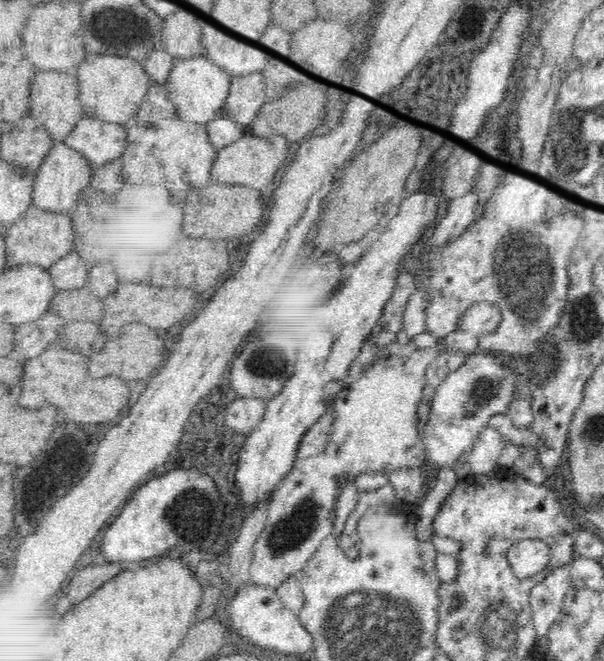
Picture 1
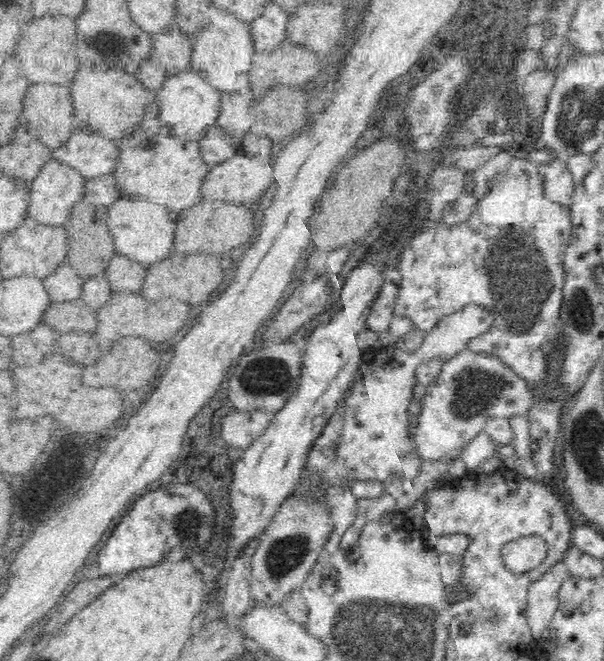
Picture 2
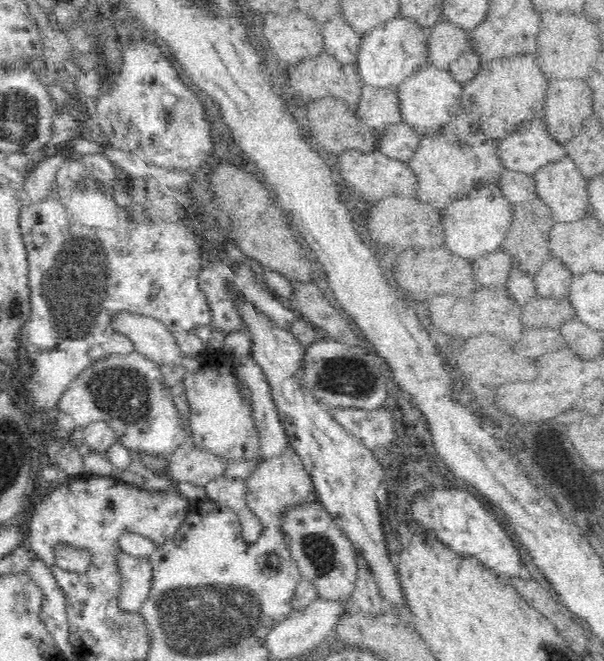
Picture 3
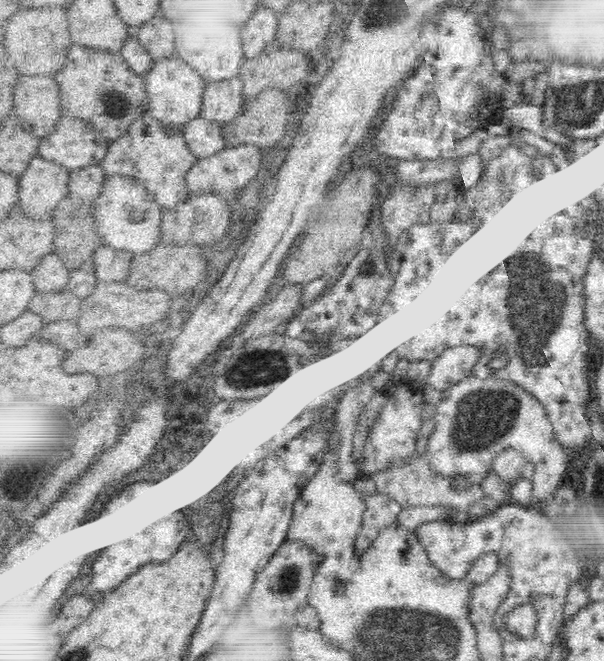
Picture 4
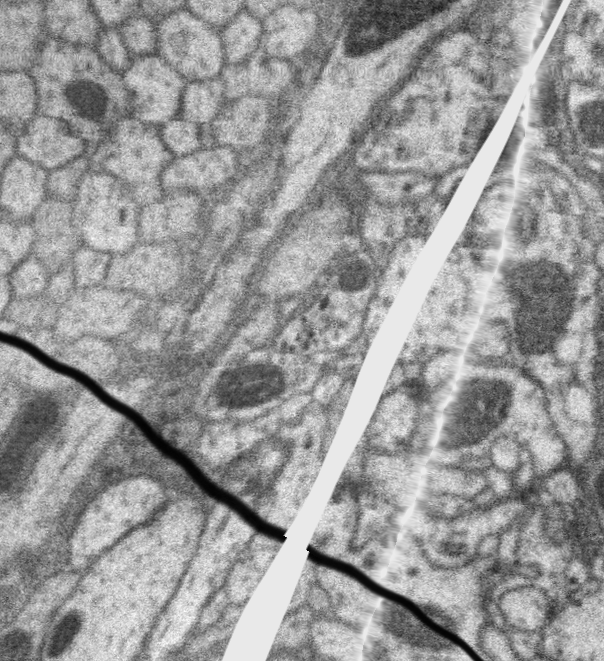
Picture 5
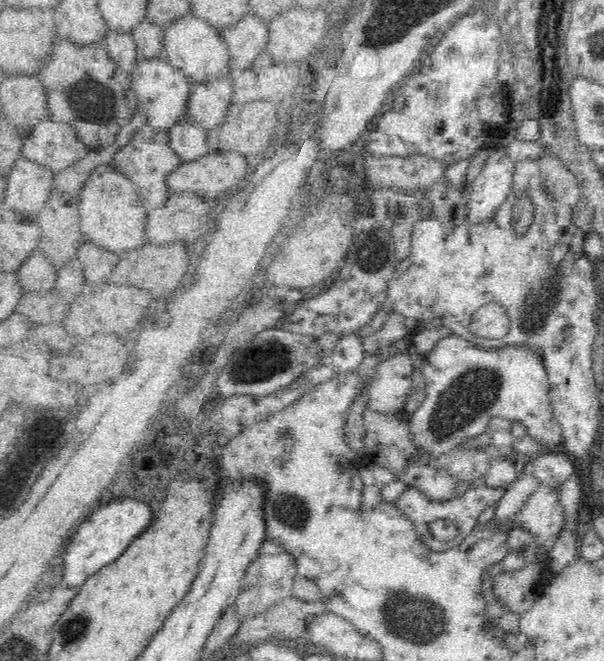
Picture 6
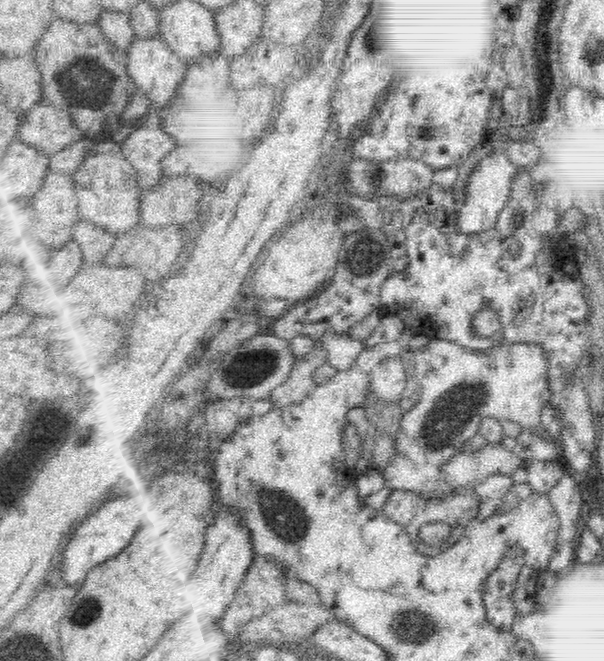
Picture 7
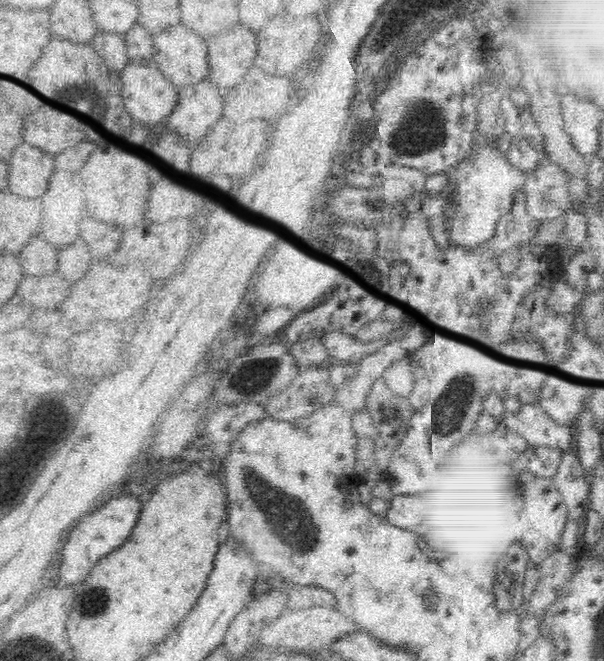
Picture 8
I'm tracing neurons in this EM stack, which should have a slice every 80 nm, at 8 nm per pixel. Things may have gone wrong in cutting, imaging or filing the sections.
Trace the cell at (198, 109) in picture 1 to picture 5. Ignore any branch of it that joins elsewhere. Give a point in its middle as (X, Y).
(156, 90)

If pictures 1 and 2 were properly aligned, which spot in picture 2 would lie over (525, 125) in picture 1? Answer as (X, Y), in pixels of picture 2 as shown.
(529, 103)

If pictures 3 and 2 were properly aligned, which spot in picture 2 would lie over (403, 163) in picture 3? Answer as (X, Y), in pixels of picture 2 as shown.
(208, 165)

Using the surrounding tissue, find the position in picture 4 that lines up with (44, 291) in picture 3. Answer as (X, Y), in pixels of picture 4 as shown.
(559, 301)

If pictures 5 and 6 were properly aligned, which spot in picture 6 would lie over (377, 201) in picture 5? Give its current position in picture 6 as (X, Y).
(396, 184)

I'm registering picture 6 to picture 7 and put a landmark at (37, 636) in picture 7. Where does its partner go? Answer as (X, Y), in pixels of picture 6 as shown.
(32, 641)

